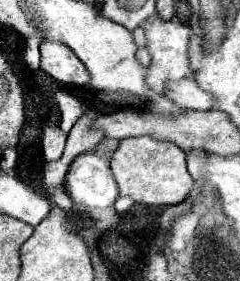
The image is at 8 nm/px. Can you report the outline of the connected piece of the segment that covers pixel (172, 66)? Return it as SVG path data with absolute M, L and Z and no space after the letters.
M153 16L143 28L145 28L145 34L147 34L147 48L153 56L153 64L149 66L149 72L147 72L147 84L155 92L165 92L165 82L167 80L195 78L195 70L191 68L191 62L189 62L191 28L185 22L181 22L179 18L163 20L159 16Z

